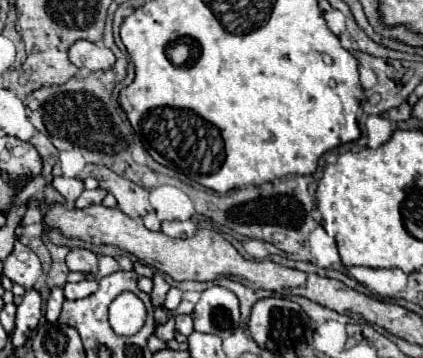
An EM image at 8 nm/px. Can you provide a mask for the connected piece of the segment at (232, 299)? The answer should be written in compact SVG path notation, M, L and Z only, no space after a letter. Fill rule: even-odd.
M210 287L202 293L192 311L194 331L228 337L240 327L240 303L238 297L226 287Z

